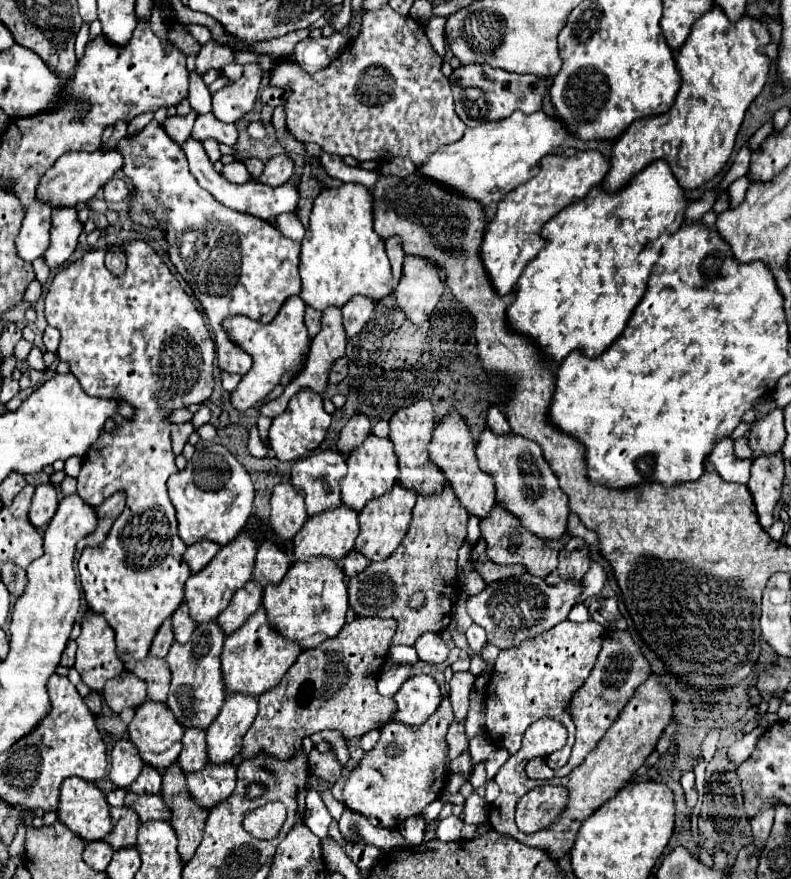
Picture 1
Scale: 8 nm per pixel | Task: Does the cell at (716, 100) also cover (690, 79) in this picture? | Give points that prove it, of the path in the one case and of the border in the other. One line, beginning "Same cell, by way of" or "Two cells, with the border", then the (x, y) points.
Same cell, by way of (706, 90)

